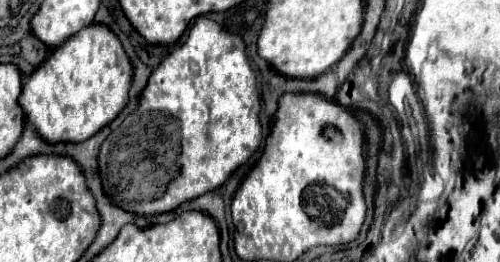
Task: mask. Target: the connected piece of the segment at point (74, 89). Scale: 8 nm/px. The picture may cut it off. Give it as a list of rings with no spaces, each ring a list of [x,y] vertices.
[[[88,25],[80,29],[70,41],[64,41],[54,53],[28,77],[20,93],[20,107],[26,119],[36,127],[38,135],[48,143],[80,143],[96,135],[104,125],[108,125],[128,103],[128,89],[132,81],[132,65],[122,49],[120,39],[106,25]]]

